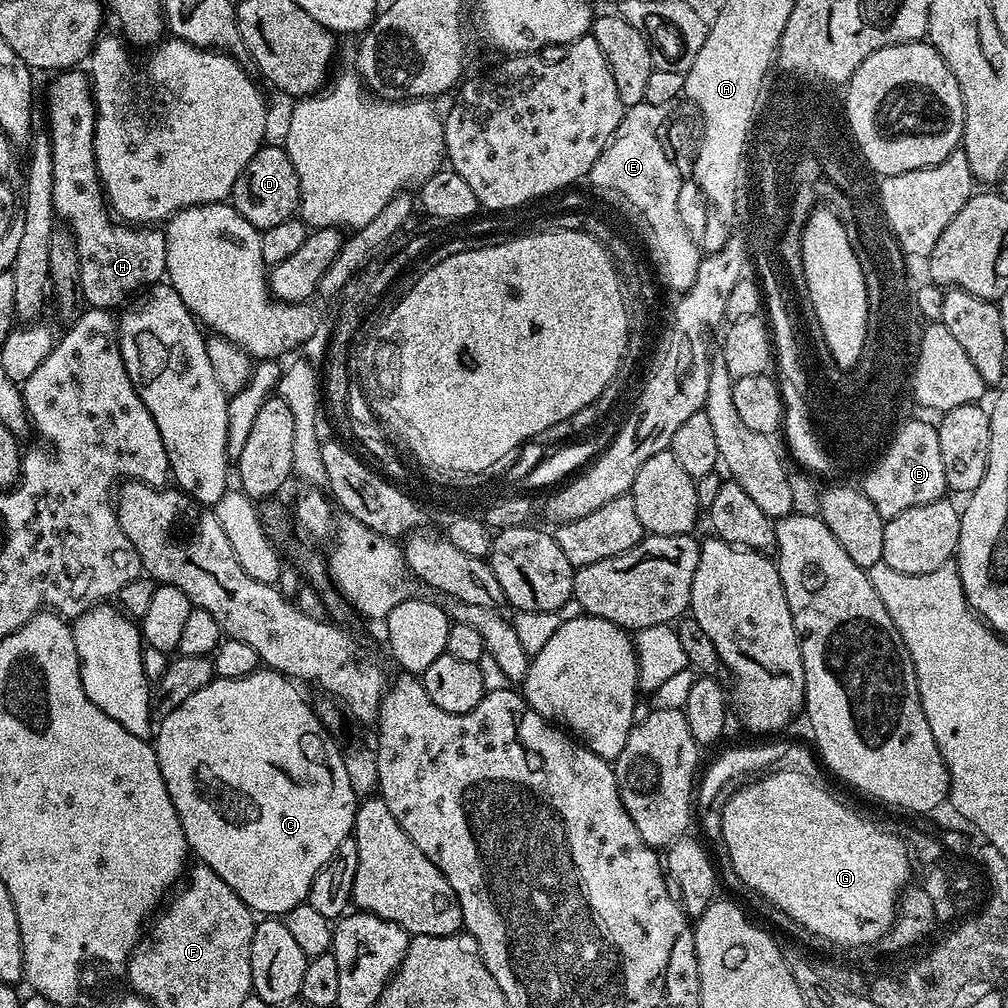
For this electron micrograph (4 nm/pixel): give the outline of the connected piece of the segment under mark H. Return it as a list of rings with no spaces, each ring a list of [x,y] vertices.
[[[60,70],[54,77],[56,77],[56,85],[52,88],[52,129],[48,128],[46,132],[53,150],[53,210],[61,221],[68,220],[64,221],[66,227],[76,239],[76,251],[80,259],[81,297],[85,301],[88,299],[87,303],[93,308],[116,310],[129,298],[135,297],[151,288],[153,284],[161,283],[165,279],[168,271],[166,238],[159,227],[133,226],[114,218],[104,195],[100,173],[96,170],[96,147],[94,146],[96,103],[92,97],[91,79],[80,70]]]

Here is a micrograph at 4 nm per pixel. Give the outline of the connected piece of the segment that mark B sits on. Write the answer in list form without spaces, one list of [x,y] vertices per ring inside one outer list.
[[[909,418],[895,429],[896,437],[888,444],[888,449],[880,456],[880,461],[864,476],[862,491],[870,502],[874,502],[874,510],[886,521],[902,514],[902,510],[910,510],[910,506],[922,506],[926,502],[941,499],[949,491],[946,482],[946,470],[942,466],[942,446],[938,446],[937,425],[927,424],[924,420]]]

